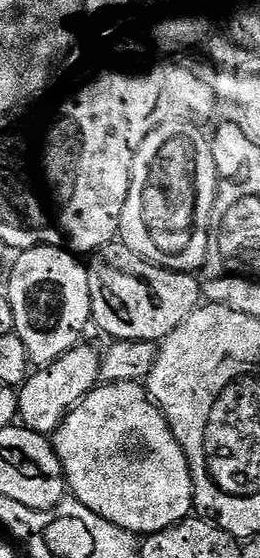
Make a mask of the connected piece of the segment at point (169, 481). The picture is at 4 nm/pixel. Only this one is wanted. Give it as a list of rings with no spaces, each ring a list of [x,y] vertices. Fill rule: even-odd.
[[[136,381],[98,384],[67,414],[51,440],[65,472],[68,492],[95,511],[95,515],[107,519],[107,523],[115,523],[115,527],[123,527],[134,535],[152,535],[172,529],[192,514],[189,512],[194,512],[193,472],[189,469],[189,460],[144,384]]]

